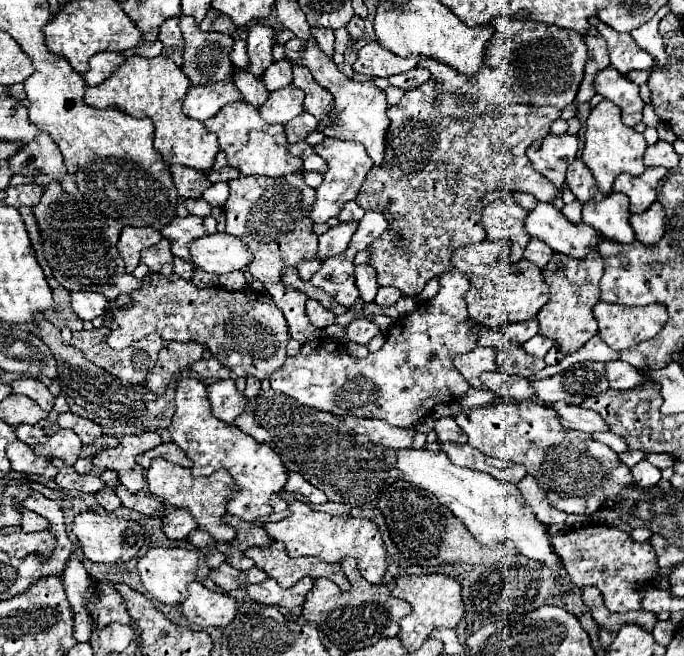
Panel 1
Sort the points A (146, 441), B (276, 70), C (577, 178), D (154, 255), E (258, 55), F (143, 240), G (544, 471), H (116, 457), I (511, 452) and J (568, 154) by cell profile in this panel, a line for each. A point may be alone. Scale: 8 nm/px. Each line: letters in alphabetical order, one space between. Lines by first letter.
A H
B
C
D
E
F
G I
J

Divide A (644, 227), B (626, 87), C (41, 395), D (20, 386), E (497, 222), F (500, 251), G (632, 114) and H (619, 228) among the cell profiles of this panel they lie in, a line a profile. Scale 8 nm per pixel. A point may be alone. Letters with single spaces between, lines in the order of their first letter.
A
B G
C D
E
F
H

